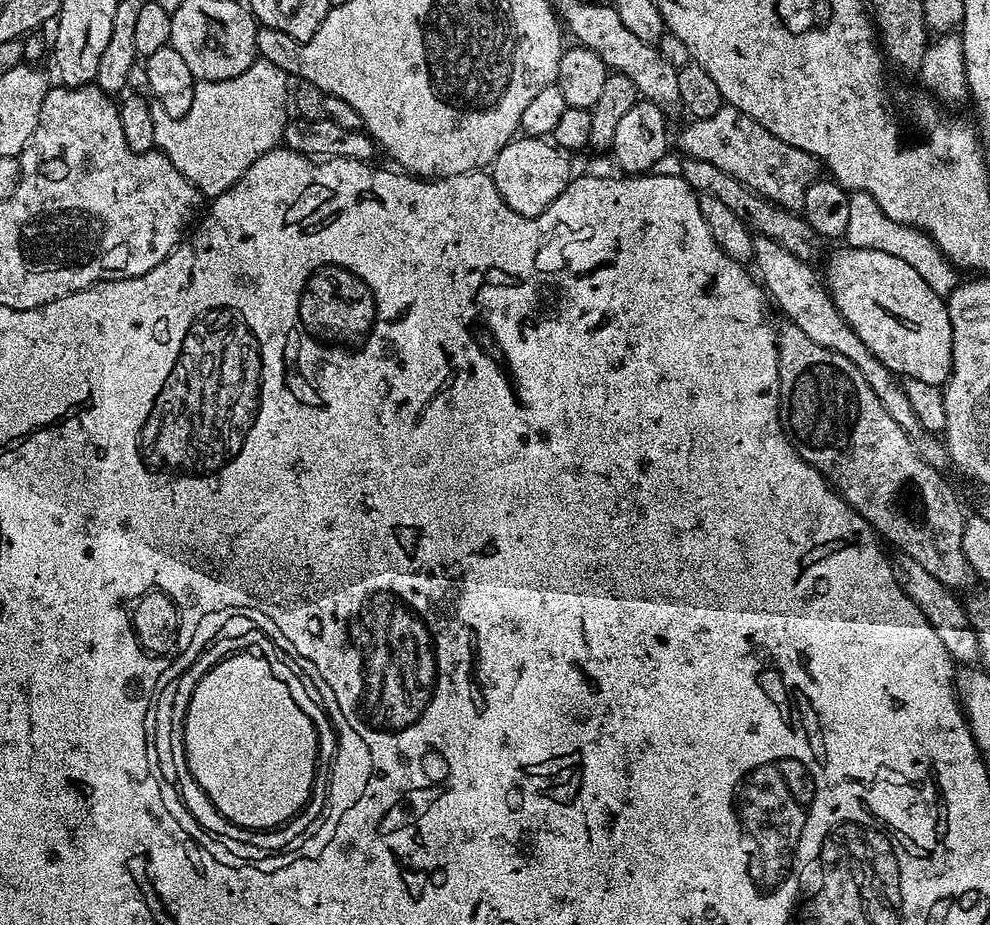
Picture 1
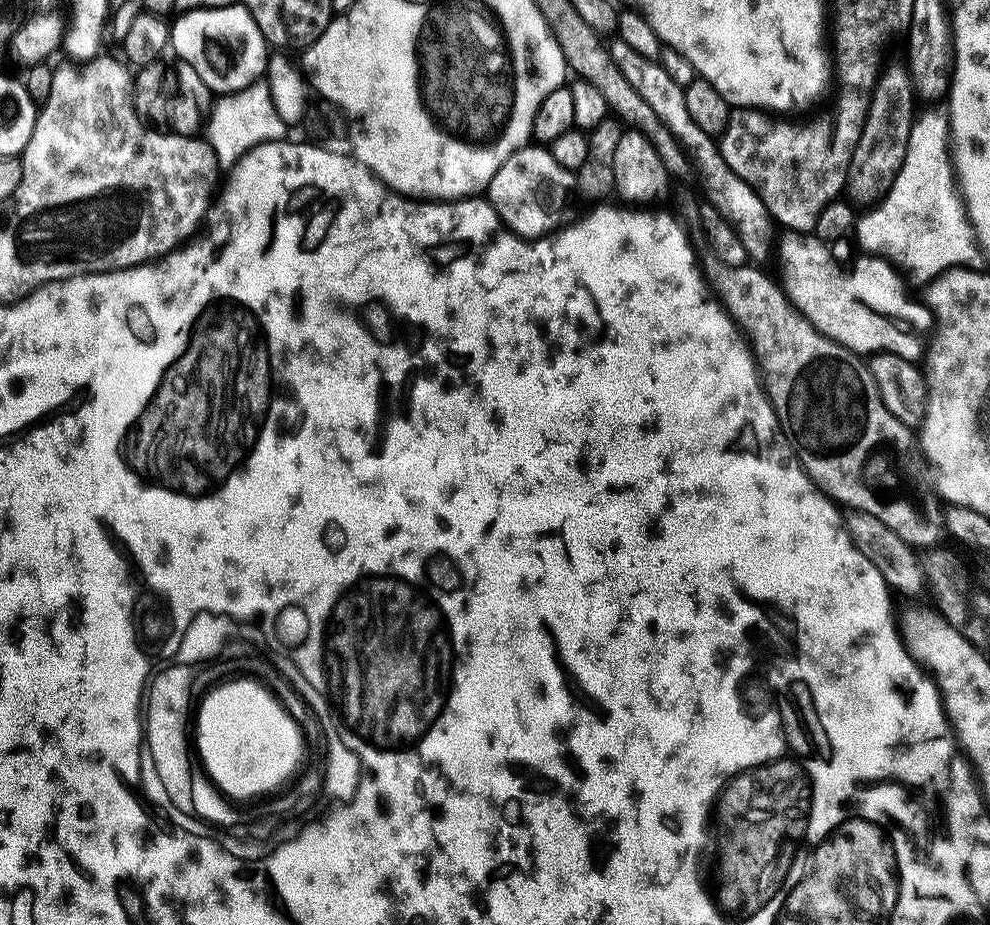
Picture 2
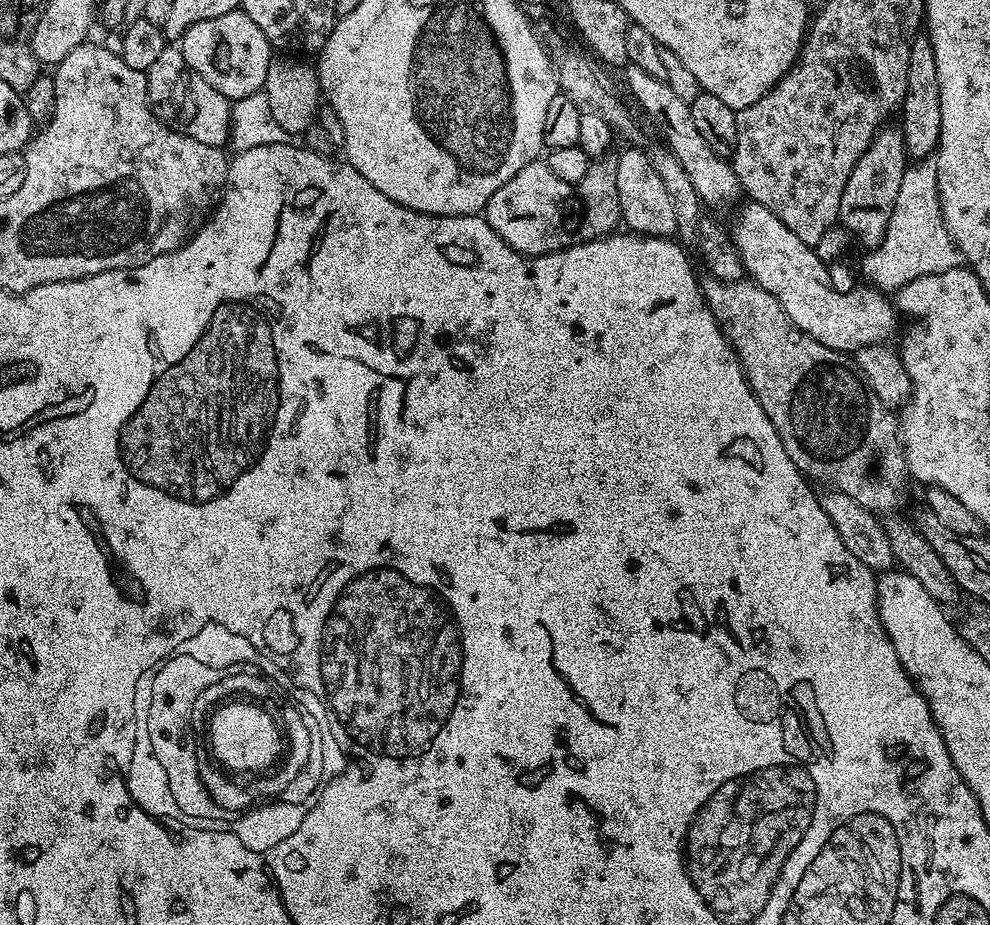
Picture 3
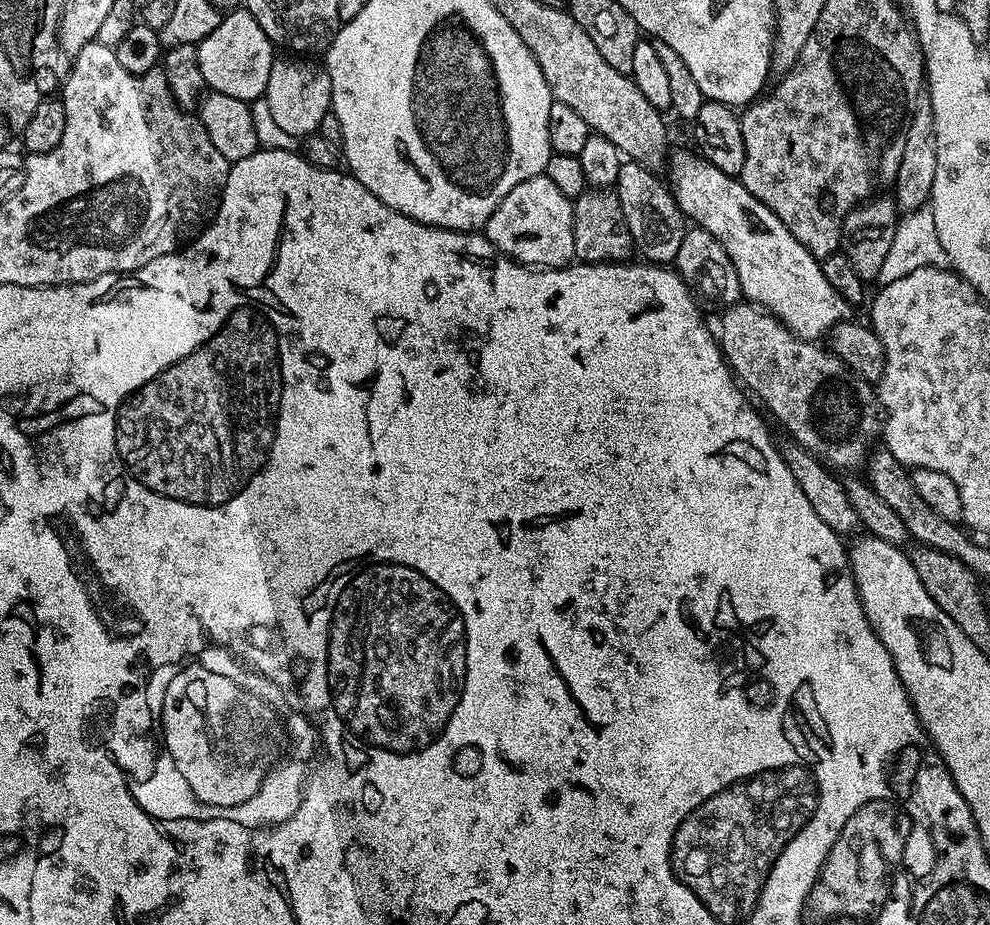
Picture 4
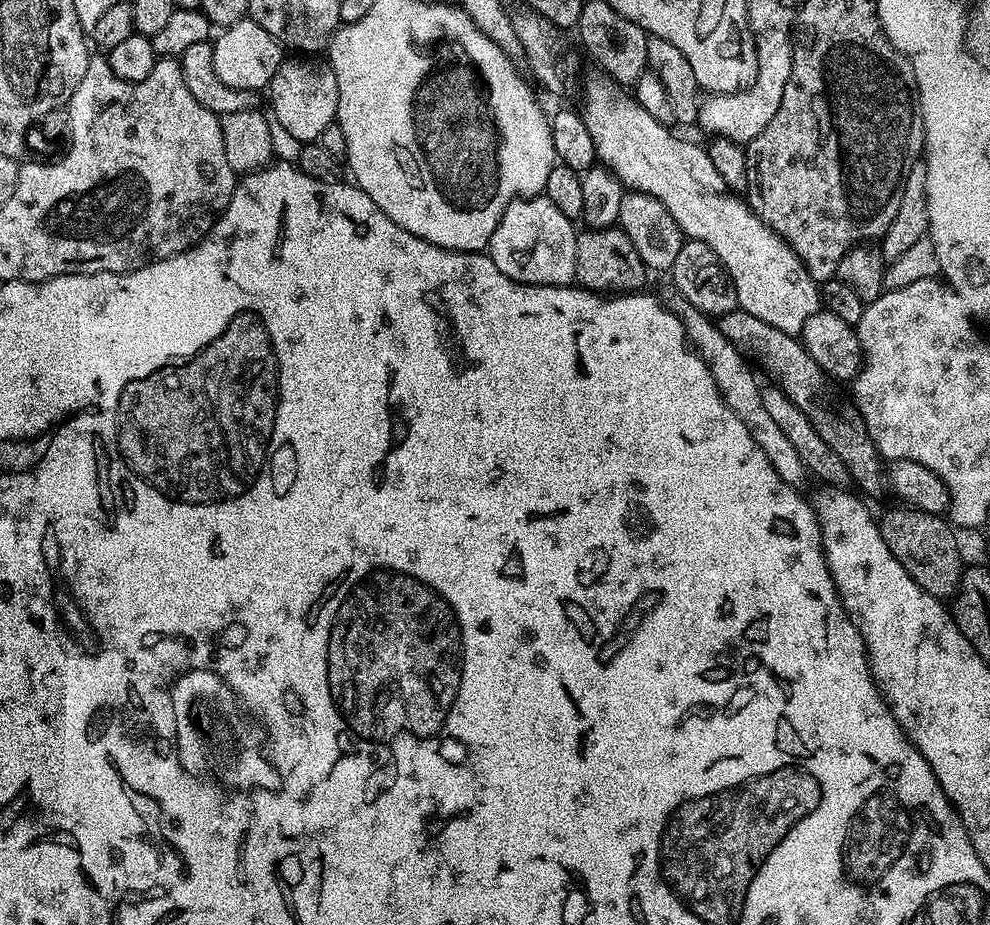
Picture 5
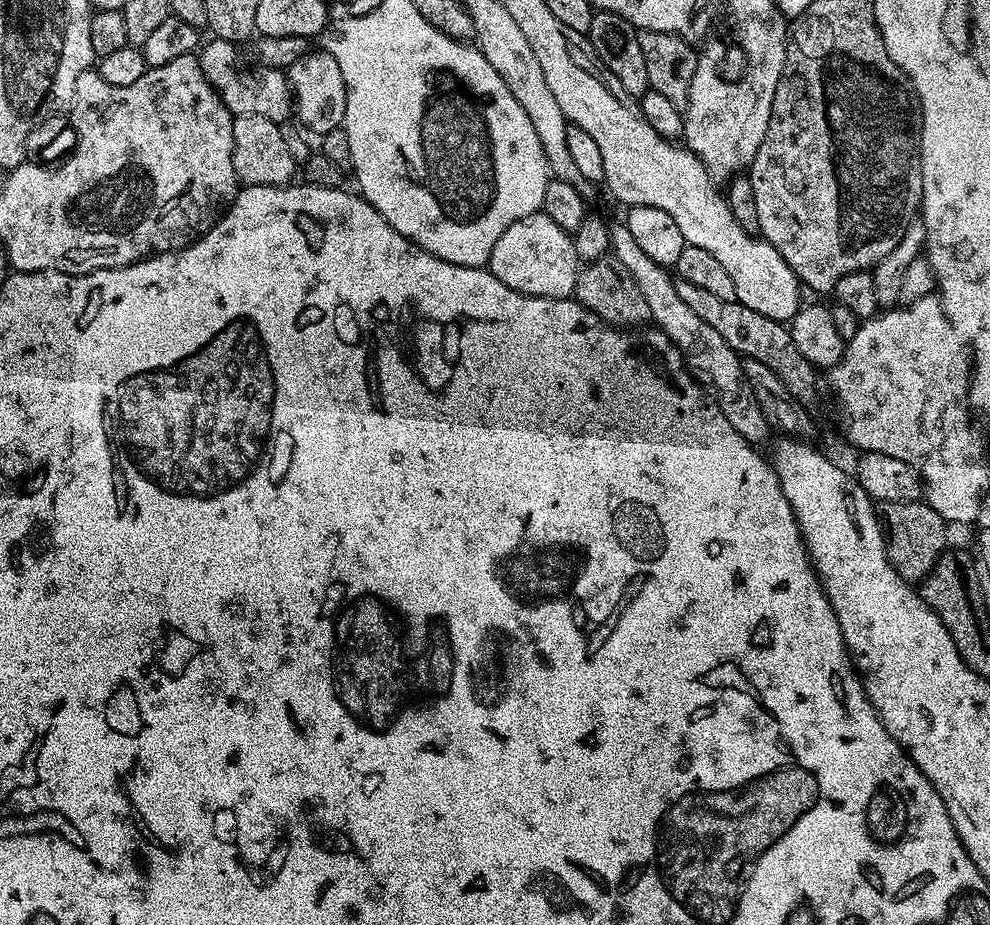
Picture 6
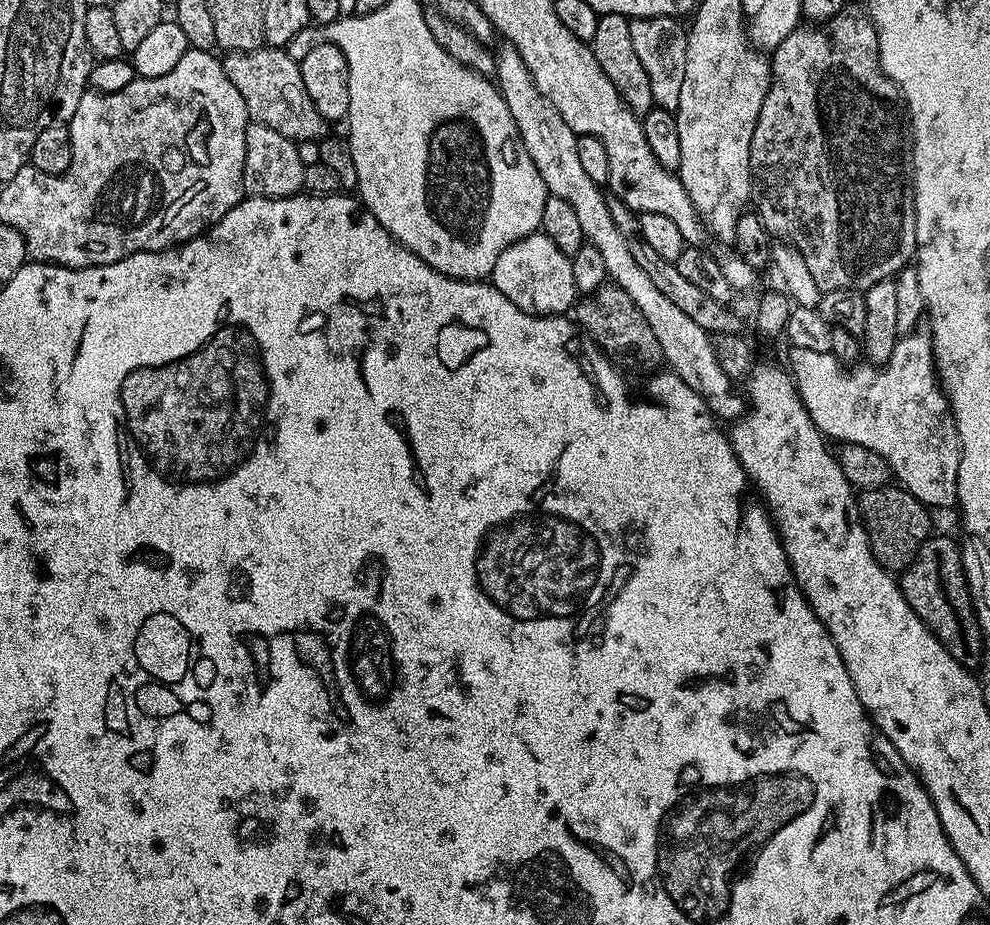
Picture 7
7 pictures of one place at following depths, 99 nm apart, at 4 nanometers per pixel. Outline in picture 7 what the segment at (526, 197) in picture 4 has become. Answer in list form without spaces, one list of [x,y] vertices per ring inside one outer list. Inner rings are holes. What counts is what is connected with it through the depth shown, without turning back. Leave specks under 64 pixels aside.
[[[543,230],[534,231],[506,246],[498,256],[498,262],[494,262],[490,283],[506,294],[518,310],[526,310],[535,316],[563,316],[573,311],[578,300],[572,261],[565,252],[558,250],[558,246],[554,246]]]

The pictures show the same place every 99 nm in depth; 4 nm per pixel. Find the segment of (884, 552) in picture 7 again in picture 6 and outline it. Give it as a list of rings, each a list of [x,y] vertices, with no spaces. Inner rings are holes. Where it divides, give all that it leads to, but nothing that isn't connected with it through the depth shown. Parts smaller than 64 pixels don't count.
[[[911,500],[910,502],[879,502],[878,519],[886,558],[894,570],[909,582],[925,580],[934,570],[938,558],[949,547],[948,531],[949,525],[927,502]]]

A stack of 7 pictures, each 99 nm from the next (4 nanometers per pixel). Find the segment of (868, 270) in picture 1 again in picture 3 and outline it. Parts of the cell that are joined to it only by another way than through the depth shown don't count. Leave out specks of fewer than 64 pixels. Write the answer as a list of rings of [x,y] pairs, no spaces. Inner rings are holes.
[[[744,202],[736,221],[730,224],[730,235],[751,283],[774,294],[792,325],[822,342],[822,346],[852,354],[862,347],[891,341],[891,336],[897,335],[898,309],[884,292],[873,286],[839,292],[828,277],[829,265],[818,258],[815,247],[802,242],[766,206]]]

